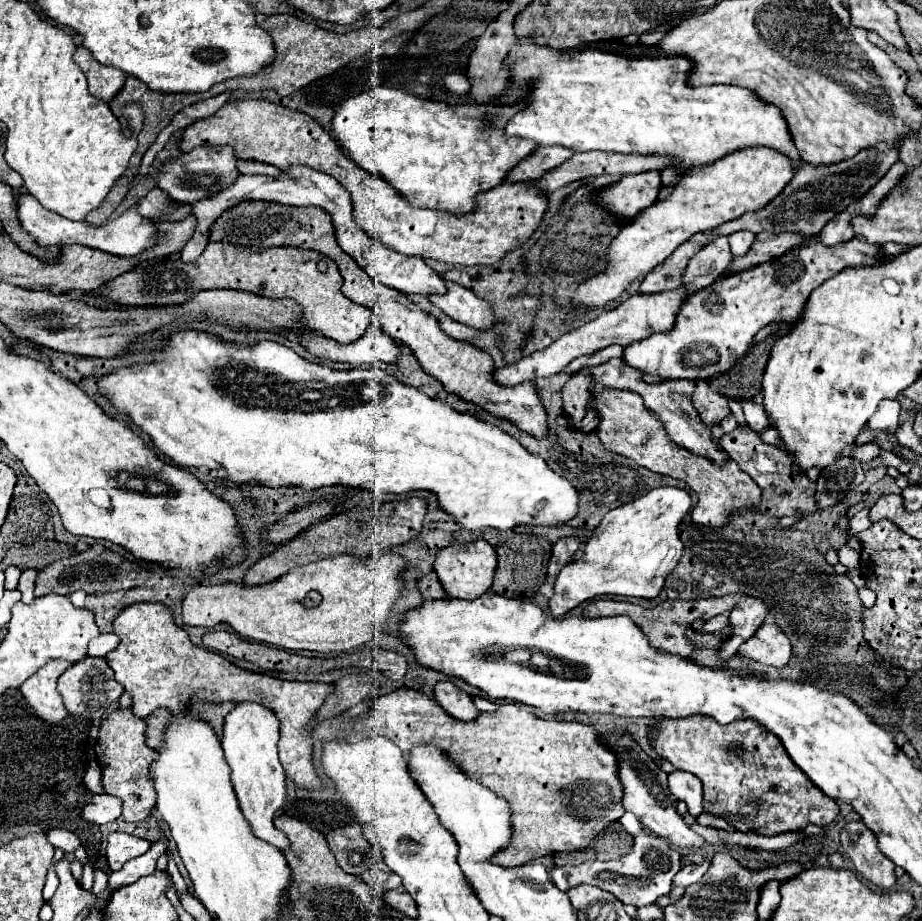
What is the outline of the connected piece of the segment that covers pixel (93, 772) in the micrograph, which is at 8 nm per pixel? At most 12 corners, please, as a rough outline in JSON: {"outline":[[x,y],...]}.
{"outline":[[89,766],[84,784],[93,794],[106,793],[101,770]]}

